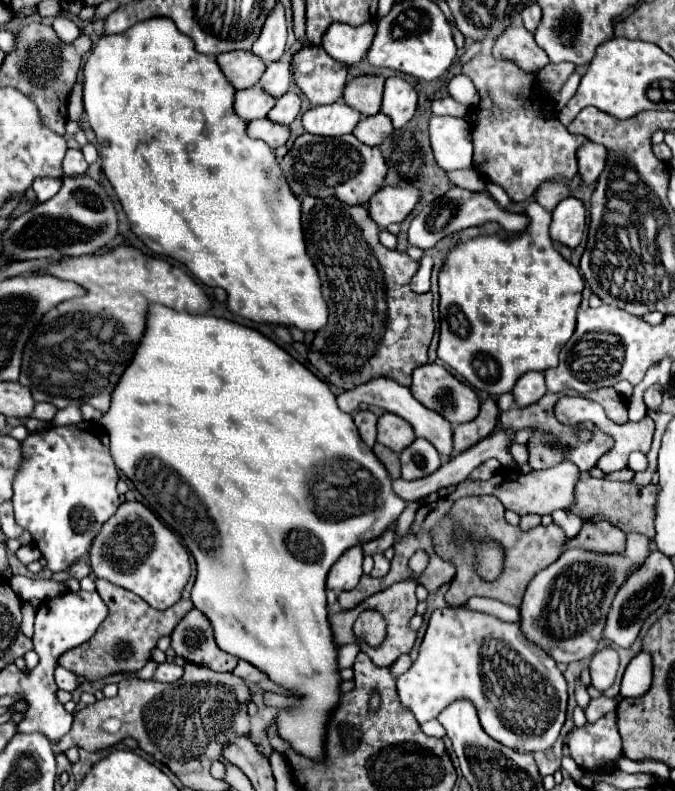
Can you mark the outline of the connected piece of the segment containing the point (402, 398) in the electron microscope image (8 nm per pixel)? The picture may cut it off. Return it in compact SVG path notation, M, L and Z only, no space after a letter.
M377 376L375 380L369 380L369 382L365 382L365 384L359 384L355 390L347 390L347 392L337 394L337 404L339 404L339 408L341 408L343 412L351 412L353 408L357 408L357 404L379 406L379 408L383 408L383 410L387 410L387 412L393 412L393 414L405 418L405 420L413 426L415 436L427 438L427 440L439 450L439 454L441 454L443 458L451 454L451 434L453 434L451 424L447 424L447 420L443 420L443 416L439 416L439 414L433 412L433 410L427 410L419 400L415 400L409 388L397 384L395 380L391 380L391 378L387 378L387 376Z

